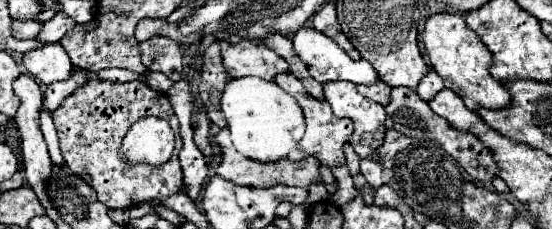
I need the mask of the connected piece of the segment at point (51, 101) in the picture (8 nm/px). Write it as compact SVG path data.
M73 78L65 80L65 82L53 82L53 84L49 84L47 90L45 90L45 94L43 94L41 110L53 112L77 86L79 86L79 84L77 84L77 80L73 80Z

